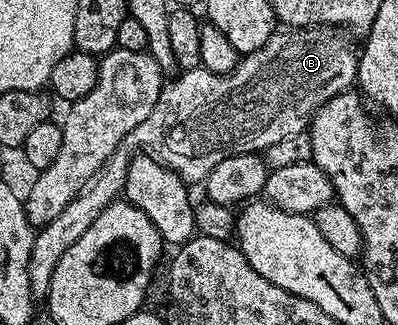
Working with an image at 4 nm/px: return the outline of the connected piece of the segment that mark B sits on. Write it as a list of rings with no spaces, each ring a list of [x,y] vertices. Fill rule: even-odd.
[[[332,25],[302,27],[297,31],[276,31],[268,43],[264,43],[264,47],[245,54],[238,66],[229,73],[213,73],[199,67],[179,72],[170,79],[175,81],[167,80],[160,99],[156,99],[156,107],[152,107],[152,115],[148,115],[140,127],[133,129],[118,144],[115,153],[106,160],[104,167],[100,167],[98,176],[79,191],[78,197],[72,199],[72,203],[68,203],[68,207],[64,207],[56,219],[35,232],[30,256],[30,290],[35,302],[45,302],[52,283],[52,271],[56,263],[60,263],[60,255],[64,255],[64,251],[68,251],[68,247],[72,247],[72,243],[76,243],[76,239],[80,239],[80,235],[92,227],[96,215],[100,215],[104,207],[119,200],[126,187],[126,172],[132,155],[141,151],[153,157],[159,165],[167,165],[183,181],[202,183],[212,167],[216,167],[216,163],[224,163],[224,159],[232,155],[262,153],[272,147],[272,143],[280,143],[280,139],[289,139],[291,135],[307,132],[314,112],[328,103],[328,99],[347,92],[357,82],[359,50],[345,36],[349,37],[341,28]]]

